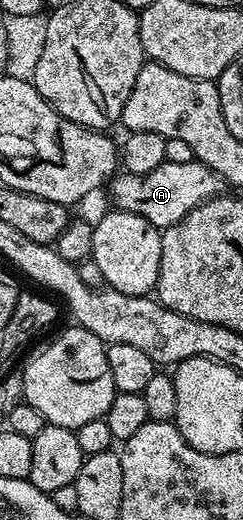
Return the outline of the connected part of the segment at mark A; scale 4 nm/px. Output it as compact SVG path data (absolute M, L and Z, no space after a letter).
M195 161L186 165L164 162L153 172L142 176L117 174L111 180L111 187L111 206L115 210L138 213L138 217L146 217L146 221L163 229L182 221L182 217L186 217L186 213L190 213L200 203L205 203L208 199L221 194L222 180L206 165Z

